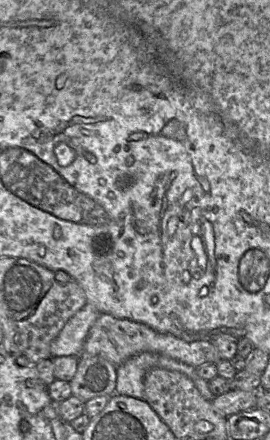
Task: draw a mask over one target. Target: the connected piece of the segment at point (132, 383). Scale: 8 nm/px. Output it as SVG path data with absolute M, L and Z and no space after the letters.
M143 352L116 367L115 393L143 399L144 377L151 368L181 372L193 381L204 399L211 402L215 398L215 395L210 391L208 381L198 375L196 367L152 352Z

